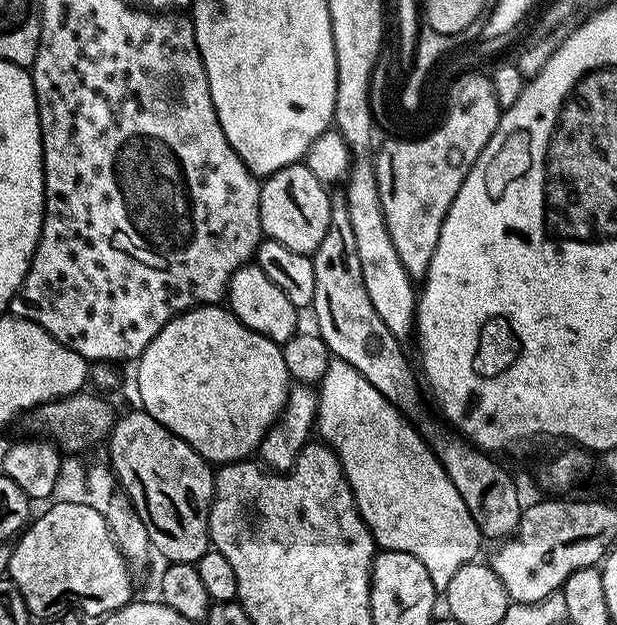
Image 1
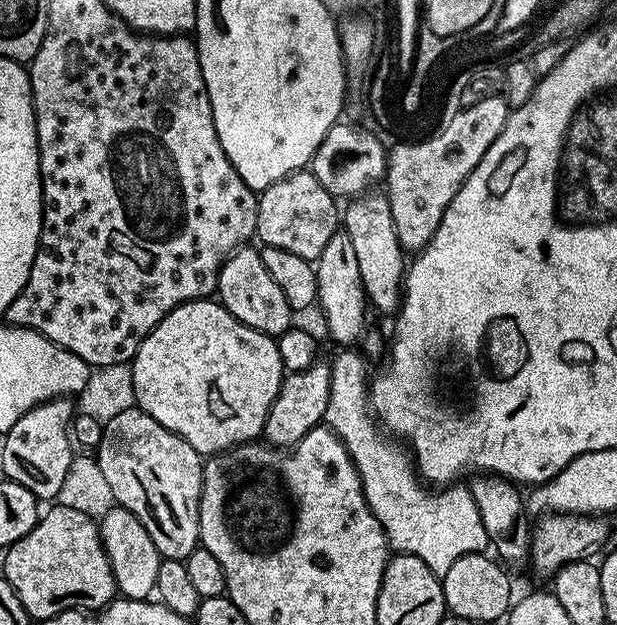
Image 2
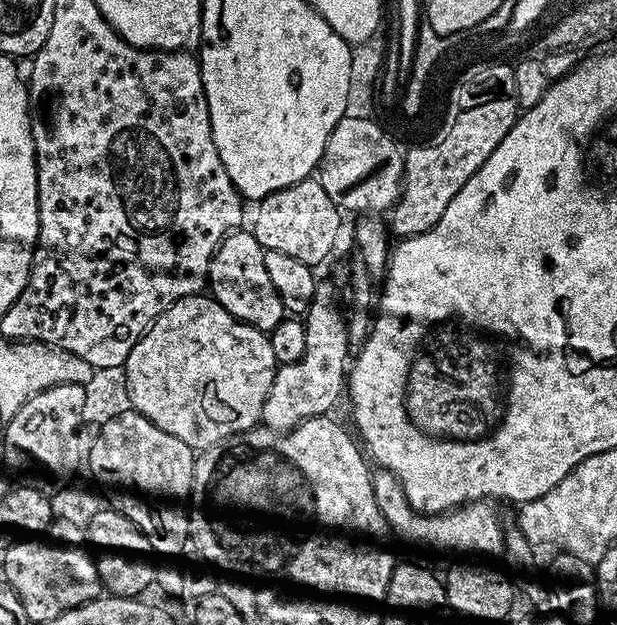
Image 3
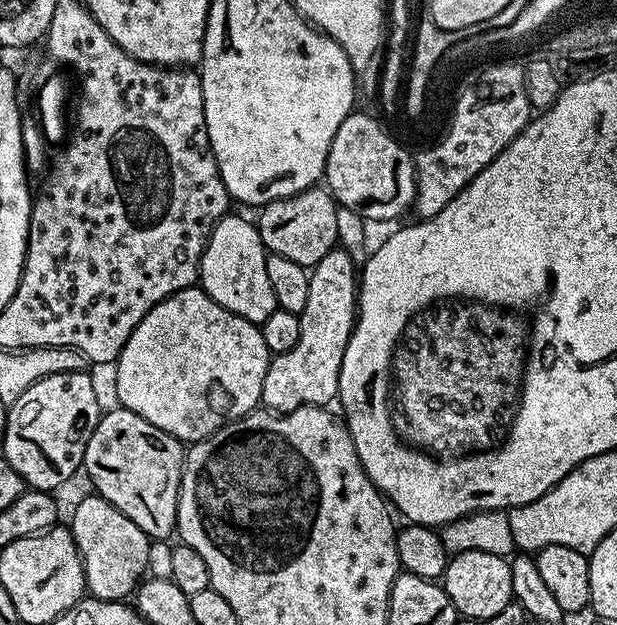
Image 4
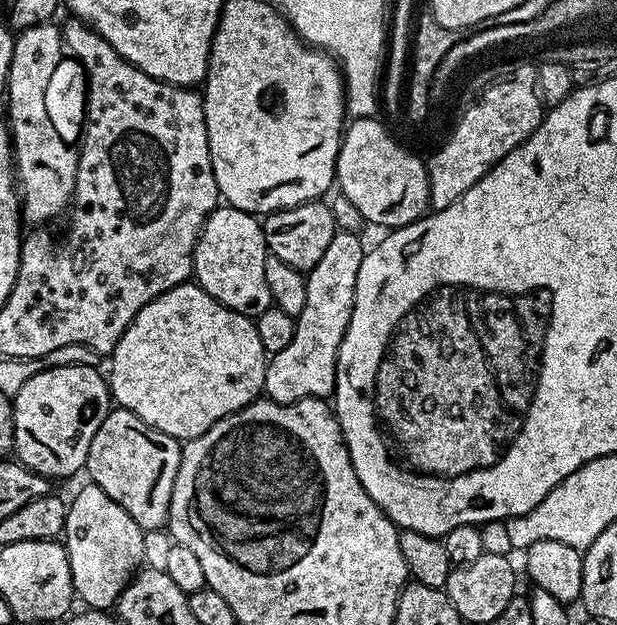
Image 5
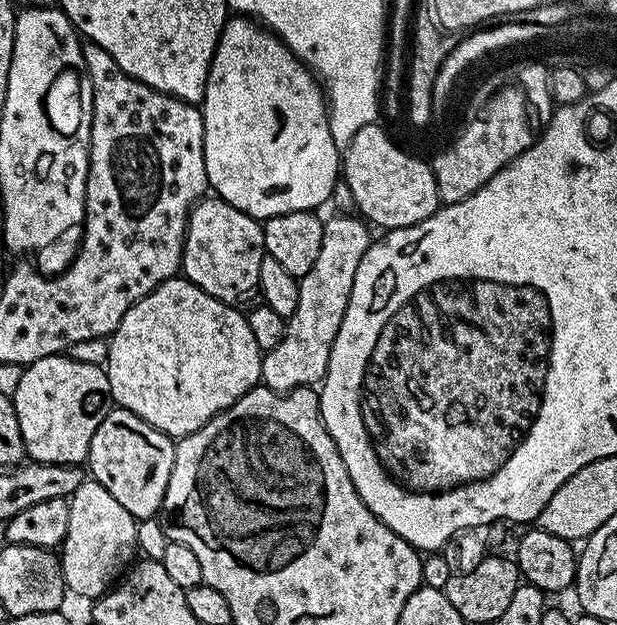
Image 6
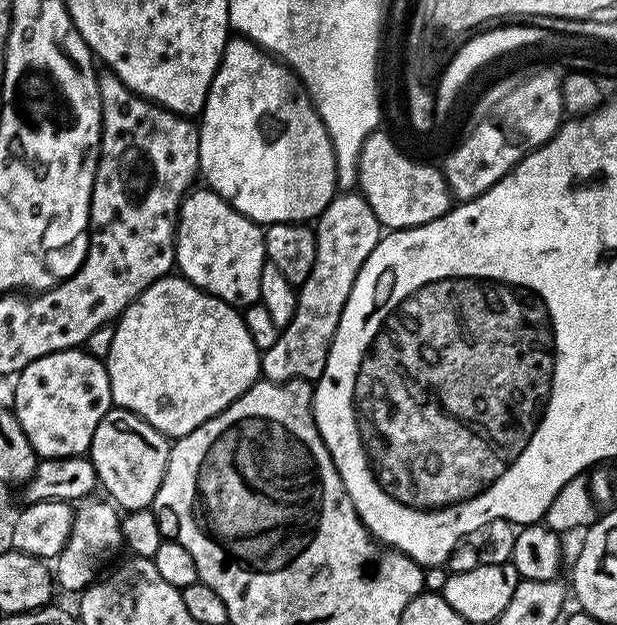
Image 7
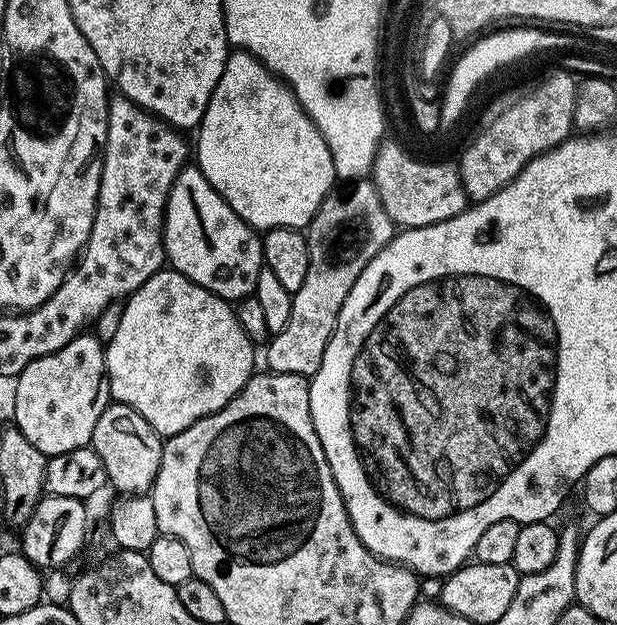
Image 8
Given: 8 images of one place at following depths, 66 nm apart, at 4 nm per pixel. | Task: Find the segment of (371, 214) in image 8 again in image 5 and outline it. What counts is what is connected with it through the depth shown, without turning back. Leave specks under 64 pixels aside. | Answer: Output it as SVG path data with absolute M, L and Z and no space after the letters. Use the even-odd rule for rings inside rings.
M338 230L334 238L330 238L330 246L326 246L318 266L314 266L306 274L306 306L302 306L302 314L295 317L296 329L290 338L290 346L271 353L264 370L263 395L267 399L279 404L289 404L311 396L328 398L335 393L336 359L342 338L350 326L350 314L356 297L358 266L362 266L365 251L366 244L363 244L354 233Z

